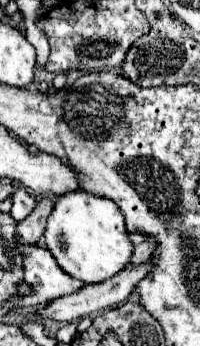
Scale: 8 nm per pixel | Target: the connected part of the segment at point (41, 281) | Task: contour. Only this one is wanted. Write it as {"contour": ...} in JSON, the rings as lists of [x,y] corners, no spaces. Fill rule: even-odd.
{"contour":[[[18,234],[16,244],[24,258],[24,280],[32,286],[32,296],[24,296],[26,306],[46,304],[58,296],[76,292],[84,286],[84,282],[64,274],[64,270],[56,264],[56,258],[48,248],[42,248],[40,244],[24,244]]]}

